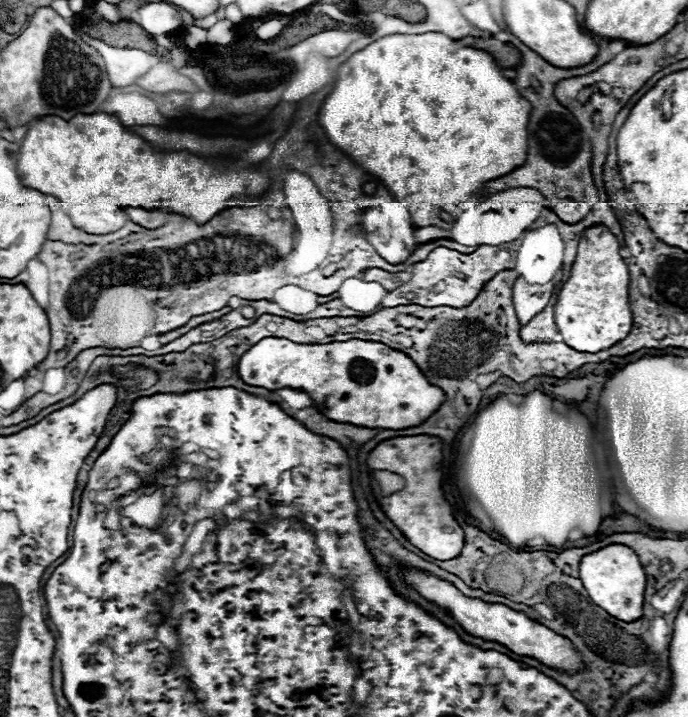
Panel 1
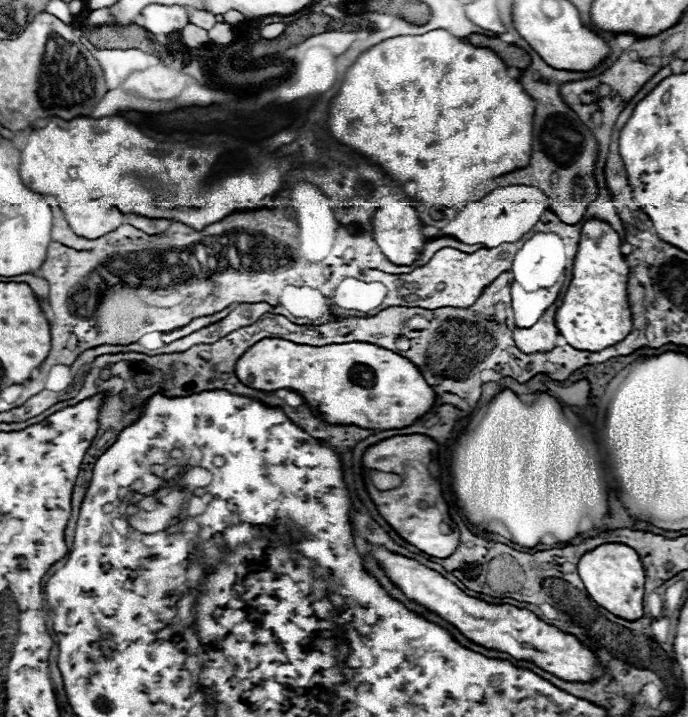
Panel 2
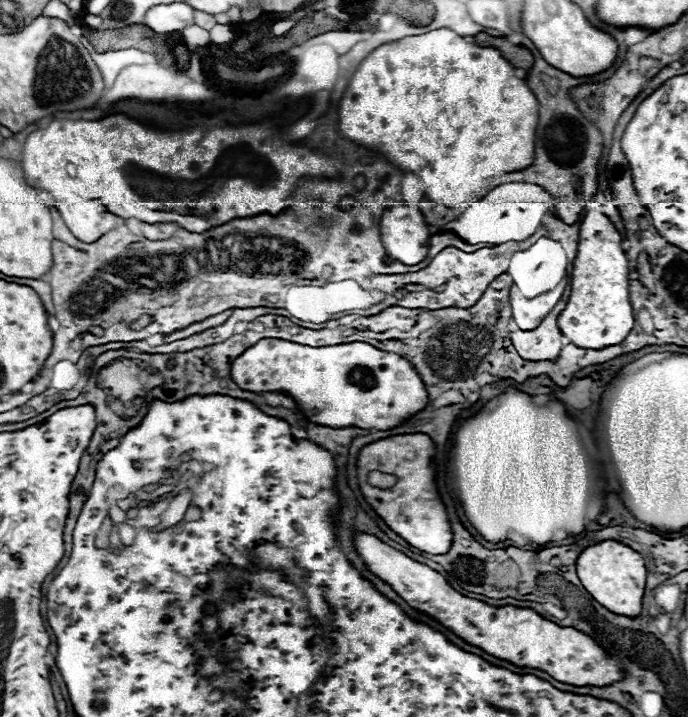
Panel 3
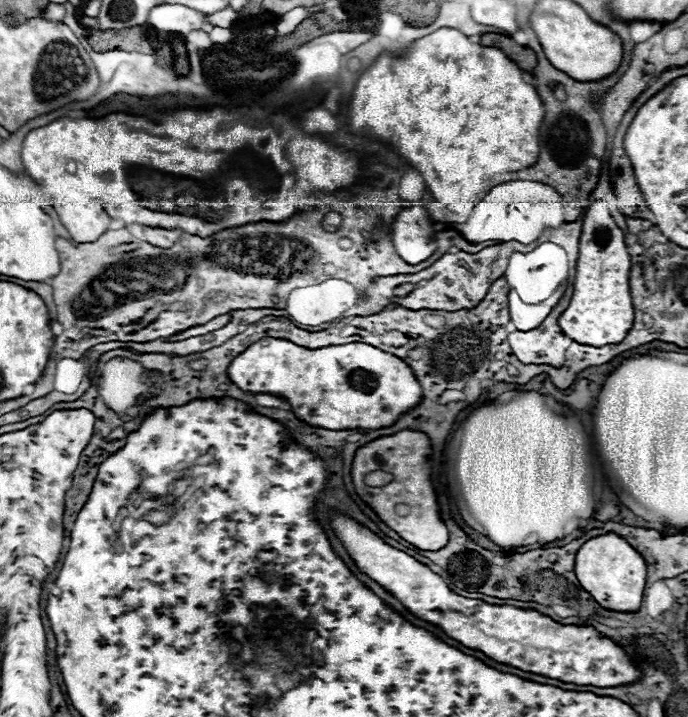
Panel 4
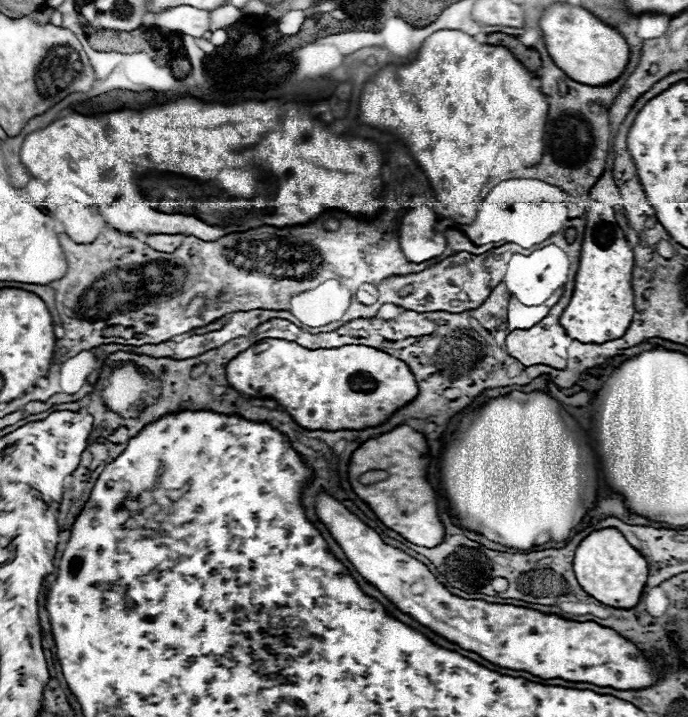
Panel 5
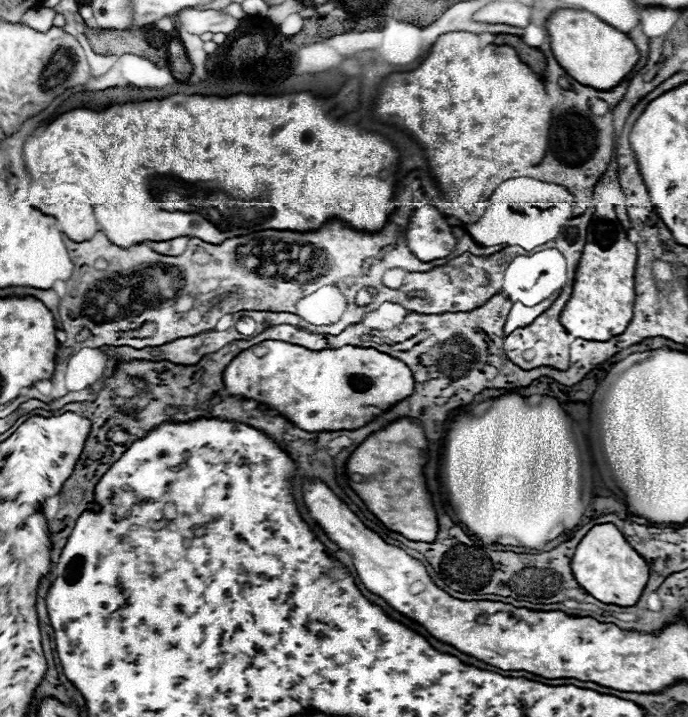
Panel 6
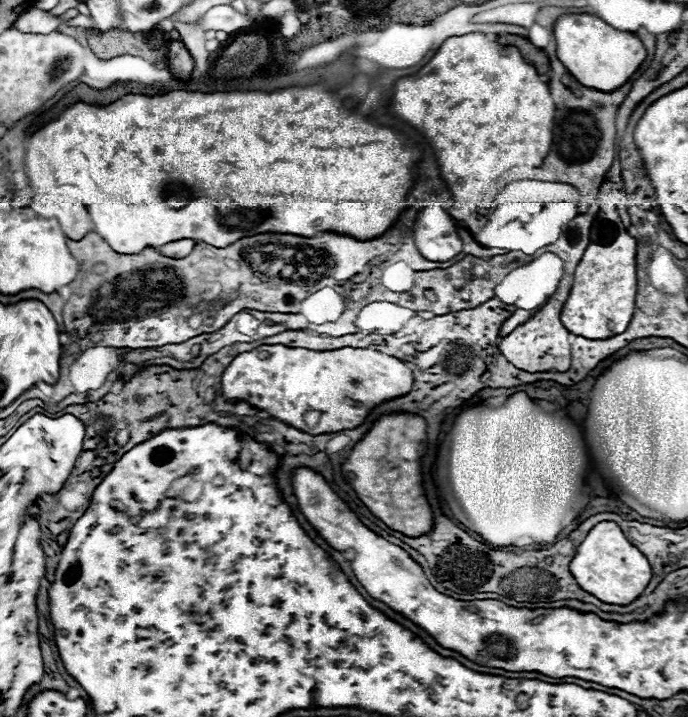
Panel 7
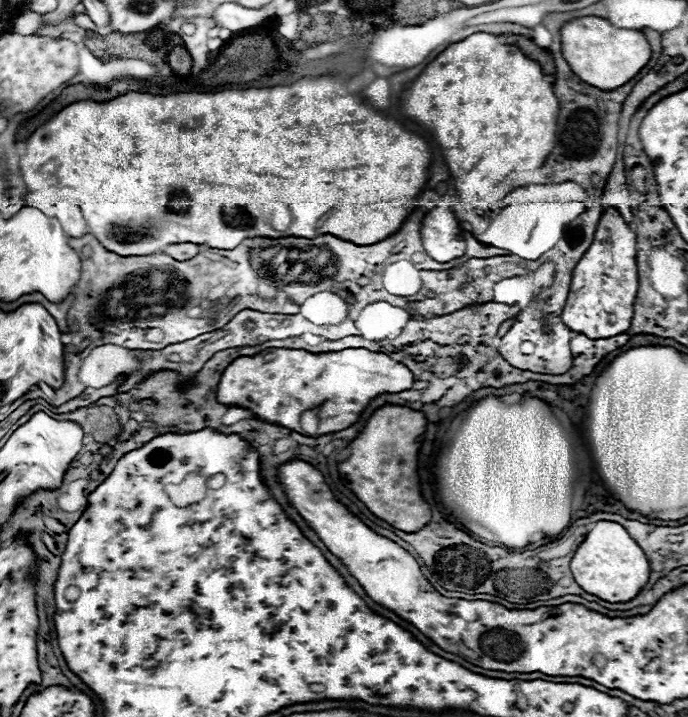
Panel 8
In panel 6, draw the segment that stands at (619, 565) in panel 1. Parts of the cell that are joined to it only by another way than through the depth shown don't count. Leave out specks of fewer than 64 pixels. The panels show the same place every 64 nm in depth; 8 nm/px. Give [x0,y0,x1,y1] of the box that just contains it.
[570,524,650,606]

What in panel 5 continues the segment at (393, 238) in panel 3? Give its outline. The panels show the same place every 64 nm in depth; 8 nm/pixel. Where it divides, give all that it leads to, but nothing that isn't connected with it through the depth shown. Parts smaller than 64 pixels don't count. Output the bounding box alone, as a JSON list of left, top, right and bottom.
[400,206,448,262]

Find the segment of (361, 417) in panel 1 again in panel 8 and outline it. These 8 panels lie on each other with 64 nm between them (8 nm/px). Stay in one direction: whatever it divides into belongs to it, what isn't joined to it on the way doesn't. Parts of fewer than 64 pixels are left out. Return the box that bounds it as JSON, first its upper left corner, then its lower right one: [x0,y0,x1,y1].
[216,348,412,436]

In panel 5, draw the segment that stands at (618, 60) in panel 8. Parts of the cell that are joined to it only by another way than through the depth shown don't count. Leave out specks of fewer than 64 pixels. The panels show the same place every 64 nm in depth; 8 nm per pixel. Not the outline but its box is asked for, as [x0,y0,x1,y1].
[540,4,630,84]

